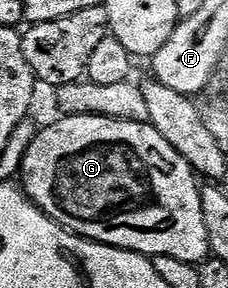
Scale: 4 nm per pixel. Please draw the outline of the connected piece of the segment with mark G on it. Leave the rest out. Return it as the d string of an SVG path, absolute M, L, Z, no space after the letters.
M101 115L57 117L50 127L42 126L31 141L21 162L19 183L42 213L85 239L124 251L138 251L146 257L175 257L175 261L194 265L210 258L198 176L150 122L136 123Z

